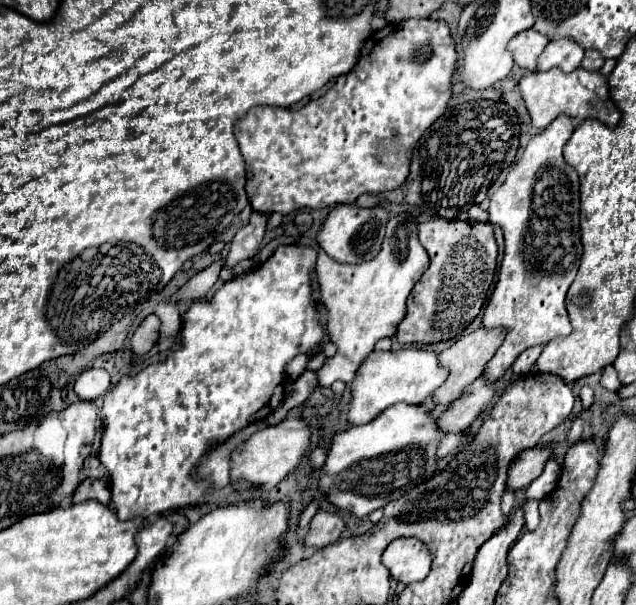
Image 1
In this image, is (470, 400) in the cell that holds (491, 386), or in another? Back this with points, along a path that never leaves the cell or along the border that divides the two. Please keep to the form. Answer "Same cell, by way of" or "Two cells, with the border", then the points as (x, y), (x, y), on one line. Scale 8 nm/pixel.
Same cell, by way of (480, 395)

